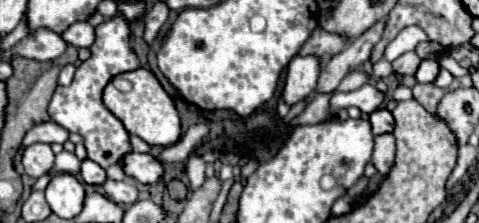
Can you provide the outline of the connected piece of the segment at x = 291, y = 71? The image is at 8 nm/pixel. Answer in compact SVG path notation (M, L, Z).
M296 56L288 64L286 72L286 86L284 86L284 100L292 106L294 102L306 98L310 92L316 90L316 82L322 70L322 62L318 56Z

